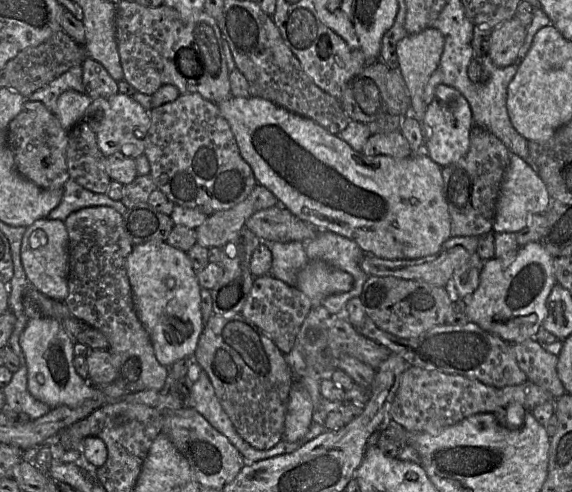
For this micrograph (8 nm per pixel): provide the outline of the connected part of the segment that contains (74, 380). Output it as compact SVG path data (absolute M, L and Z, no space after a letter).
M28 319L19 341L27 363L28 391L35 399L50 408L75 408L87 400L104 396L101 388L77 374L73 364L75 342L56 320Z

